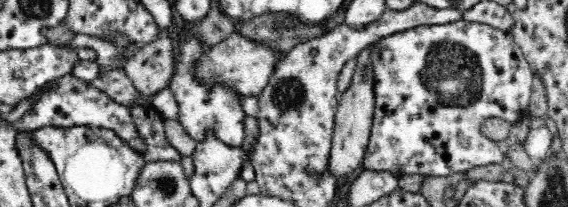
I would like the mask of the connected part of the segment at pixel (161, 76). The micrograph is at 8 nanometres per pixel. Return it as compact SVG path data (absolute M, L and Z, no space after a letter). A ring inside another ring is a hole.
M160 28L158 37L149 44L141 45L131 58L125 61L124 70L131 79L133 86L140 94L155 94L165 89L171 80L173 68L175 68L175 60L173 59L173 40L167 33L167 28Z

